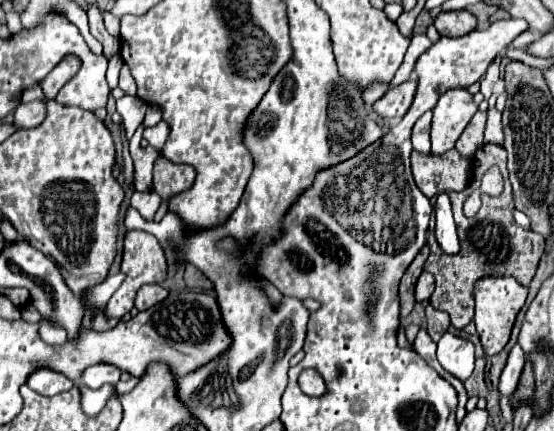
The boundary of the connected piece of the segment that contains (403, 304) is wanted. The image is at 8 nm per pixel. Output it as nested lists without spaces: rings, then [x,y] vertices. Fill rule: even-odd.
[[[423,246],[401,278],[399,285],[400,317],[406,317],[413,310],[413,304],[415,304],[413,288],[415,288],[415,282],[417,282],[419,274],[423,272],[423,264],[425,264],[427,256],[429,256],[429,248]]]

